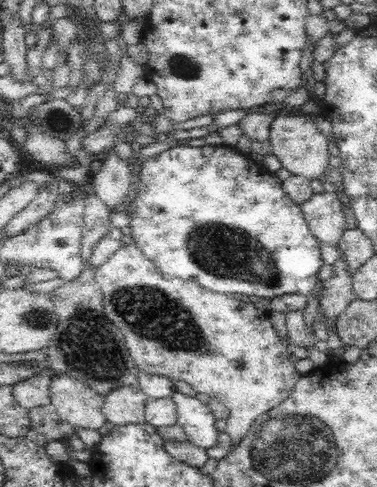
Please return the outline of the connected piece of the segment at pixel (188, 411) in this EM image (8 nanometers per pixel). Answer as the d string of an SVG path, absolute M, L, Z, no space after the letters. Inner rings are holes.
M176 390L171 397L176 404L177 422L193 445L206 450L220 444L217 442L220 432L215 427L216 418L206 404Z

